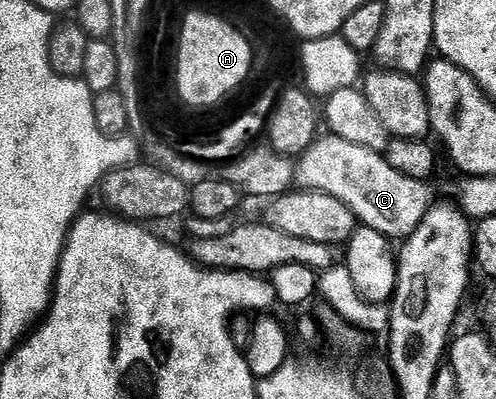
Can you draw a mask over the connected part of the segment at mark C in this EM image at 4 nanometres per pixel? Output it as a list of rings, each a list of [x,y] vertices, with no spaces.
[[[331,135],[317,136],[316,142],[296,161],[296,179],[305,189],[334,195],[356,216],[365,229],[378,231],[389,239],[403,239],[411,235],[434,204],[431,184],[428,181],[410,179],[402,171],[394,171],[386,163],[383,153],[375,153],[370,147],[358,147],[358,143],[346,143]]]

